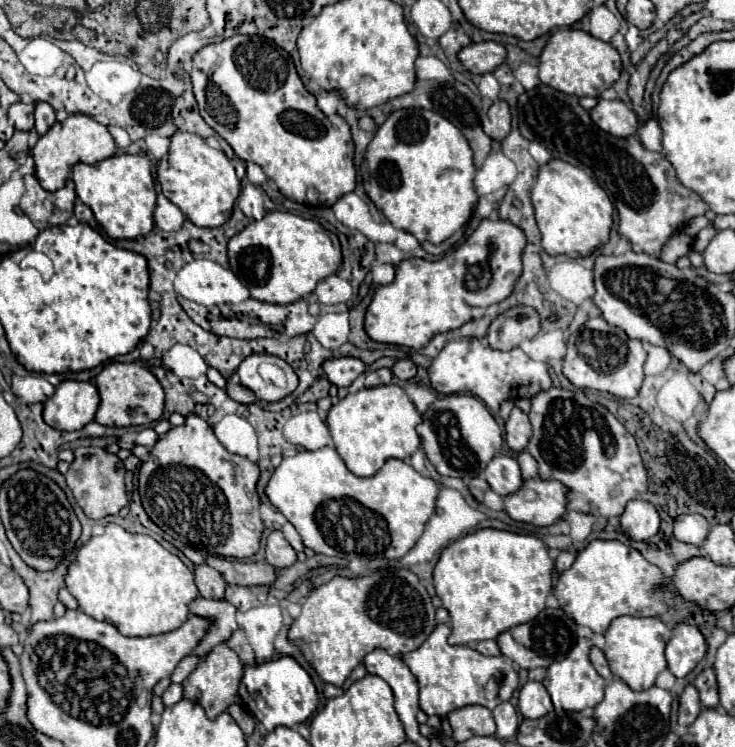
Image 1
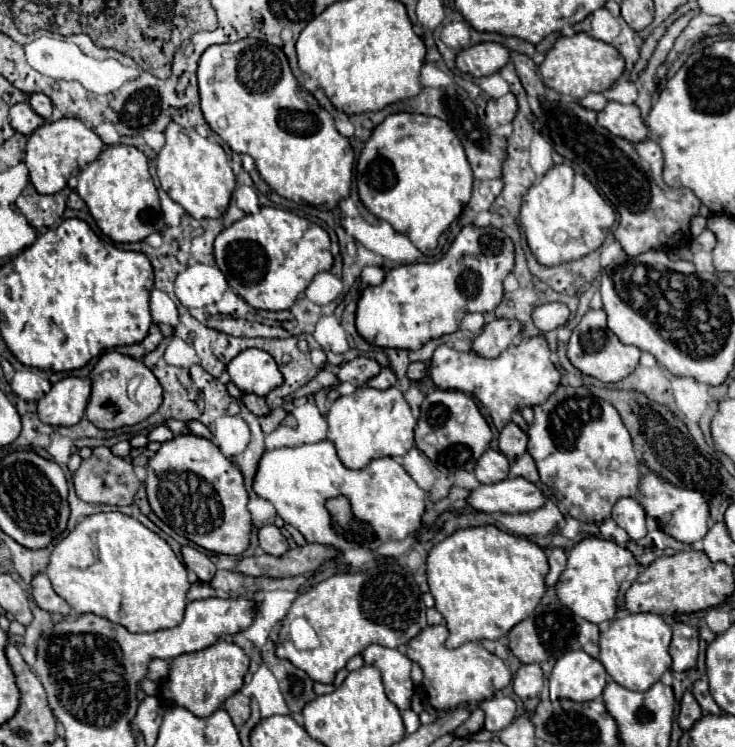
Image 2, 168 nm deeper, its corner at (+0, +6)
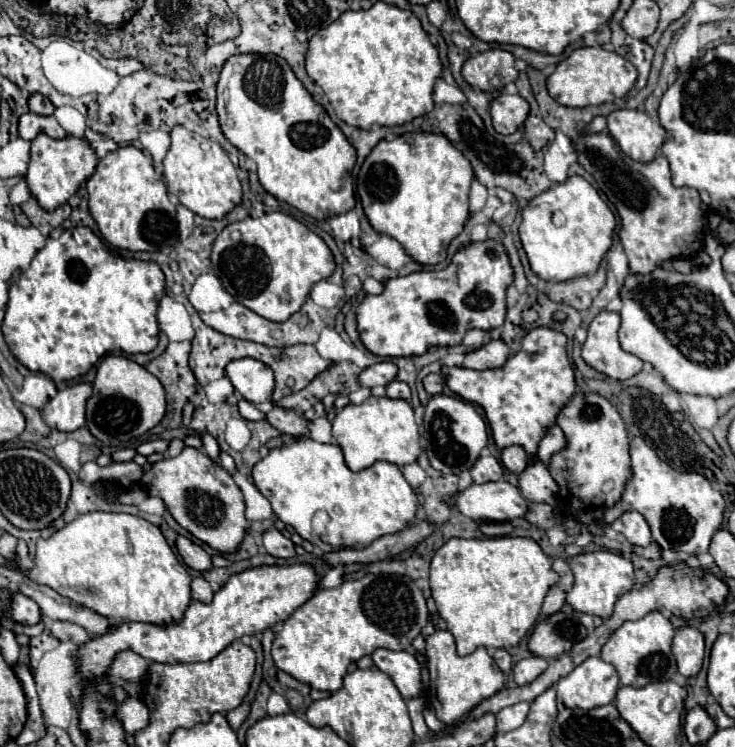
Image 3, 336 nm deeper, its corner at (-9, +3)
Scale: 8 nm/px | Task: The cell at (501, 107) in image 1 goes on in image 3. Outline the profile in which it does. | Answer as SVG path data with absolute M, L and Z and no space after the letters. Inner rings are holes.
M501 93L491 103L493 127L501 135L515 133L529 115L529 103L521 95Z

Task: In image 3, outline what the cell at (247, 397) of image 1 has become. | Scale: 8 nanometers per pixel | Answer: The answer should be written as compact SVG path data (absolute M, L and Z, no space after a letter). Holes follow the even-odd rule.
M273 407L267 413L267 421L279 429L285 435L293 435L293 437L303 437L309 435L309 427L307 427L307 419L303 415L299 415L297 411L291 409L283 409L283 407Z

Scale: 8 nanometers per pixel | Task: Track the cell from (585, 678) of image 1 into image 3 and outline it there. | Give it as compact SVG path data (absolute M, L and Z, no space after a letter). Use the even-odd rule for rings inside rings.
M589 657L573 673L565 675L557 685L557 697L571 709L595 709L615 699L619 675L613 665L599 657Z

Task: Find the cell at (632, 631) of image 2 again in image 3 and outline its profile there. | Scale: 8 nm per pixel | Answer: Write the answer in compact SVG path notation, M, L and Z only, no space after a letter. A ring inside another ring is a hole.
M651 611L645 617L637 621L625 621L603 645L601 649L601 659L611 663L623 685L629 687L645 687L655 681L667 681L673 677L677 671L675 657L671 653L671 641L673 641L673 625L667 617L663 617L659 611ZM649 669L651 669L651 679L649 679Z

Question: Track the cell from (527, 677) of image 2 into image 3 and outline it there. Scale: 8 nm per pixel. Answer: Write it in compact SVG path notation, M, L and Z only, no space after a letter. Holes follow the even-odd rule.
M531 655L513 665L513 679L517 685L527 685L529 681L537 679L545 669L547 669L547 661L537 655Z

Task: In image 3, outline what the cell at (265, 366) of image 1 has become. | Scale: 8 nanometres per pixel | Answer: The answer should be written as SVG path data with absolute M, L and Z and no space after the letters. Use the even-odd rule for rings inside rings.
M245 357L231 361L225 367L225 377L233 383L233 389L251 403L263 403L273 393L273 371L257 359Z

